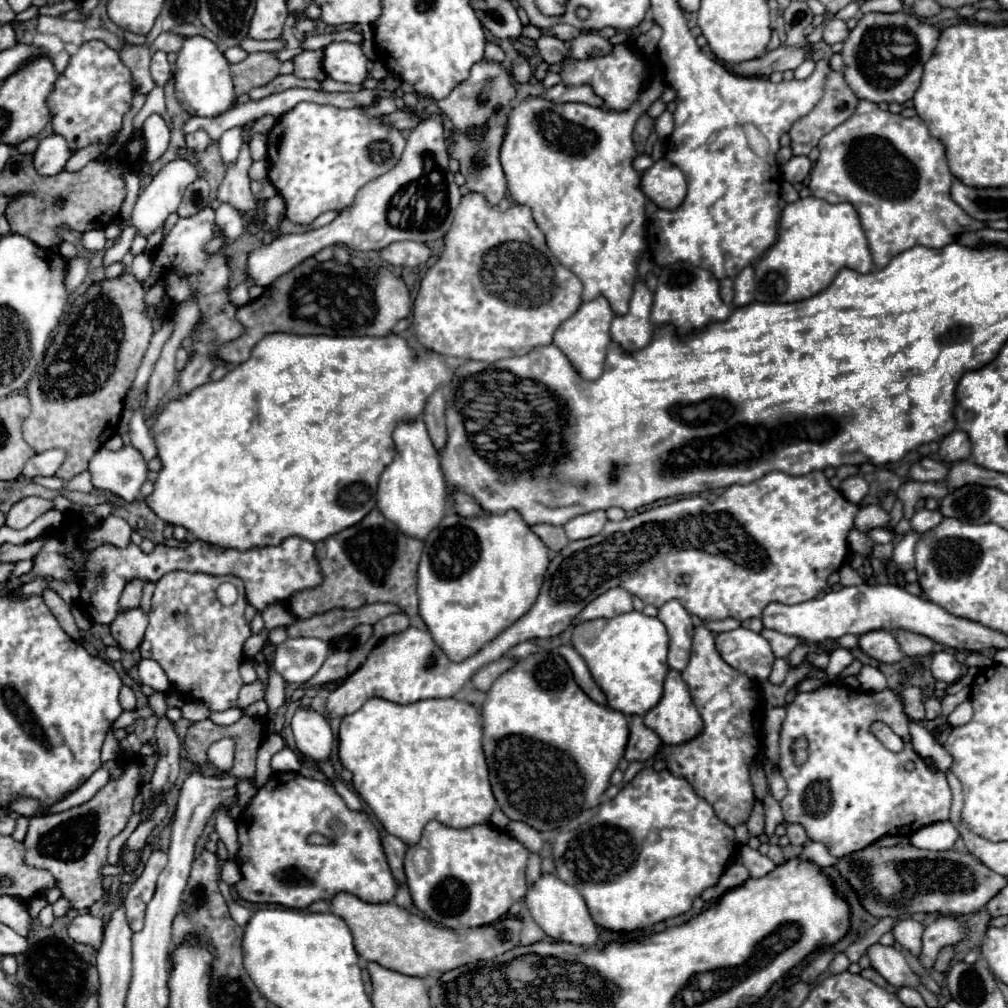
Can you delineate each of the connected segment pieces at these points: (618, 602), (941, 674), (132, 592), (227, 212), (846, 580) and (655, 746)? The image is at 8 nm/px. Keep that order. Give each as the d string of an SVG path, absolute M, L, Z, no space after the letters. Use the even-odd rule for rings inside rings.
M611 588L609 592L601 594L593 602L589 602L583 612L579 614L579 620L595 620L595 618L613 618L625 612L633 610L631 594L623 588Z
M937 652L937 654L933 654L931 672L937 680L953 684L955 680L961 678L961 664L955 660L955 656L951 652Z
M131 580L119 600L121 608L137 608L139 600L141 600L141 588L143 588L143 580Z
M221 204L215 214L215 236L223 238L223 246L235 242L243 234L243 218L239 212L229 204Z
M845 562L841 568L839 568L839 576L841 576L841 586L855 586L855 584L863 584L865 578L861 578L849 562Z
M633 716L629 730L631 730L631 734L629 734L629 744L627 744L627 750L625 750L625 758L629 762L649 760L659 750L661 738L651 728L645 728L641 716Z

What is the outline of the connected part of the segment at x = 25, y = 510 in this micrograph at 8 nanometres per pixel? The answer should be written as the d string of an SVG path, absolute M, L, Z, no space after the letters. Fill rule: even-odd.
M25 498L25 500L19 500L7 514L7 520L5 524L13 530L23 530L27 528L35 518L39 518L41 514L45 514L47 510L53 508L53 502L51 500L45 500L45 498Z

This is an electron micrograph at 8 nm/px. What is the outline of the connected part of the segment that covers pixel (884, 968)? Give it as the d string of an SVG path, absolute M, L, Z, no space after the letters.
M873 944L867 948L867 956L871 960L871 966L895 988L901 986L917 986L919 978L909 968L903 952L895 950L893 946Z

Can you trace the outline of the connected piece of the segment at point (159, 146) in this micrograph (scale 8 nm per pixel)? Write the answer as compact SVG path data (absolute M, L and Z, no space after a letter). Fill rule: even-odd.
M151 114L143 124L143 136L147 140L143 160L155 162L167 150L167 144L169 144L169 128L165 120L159 114Z

